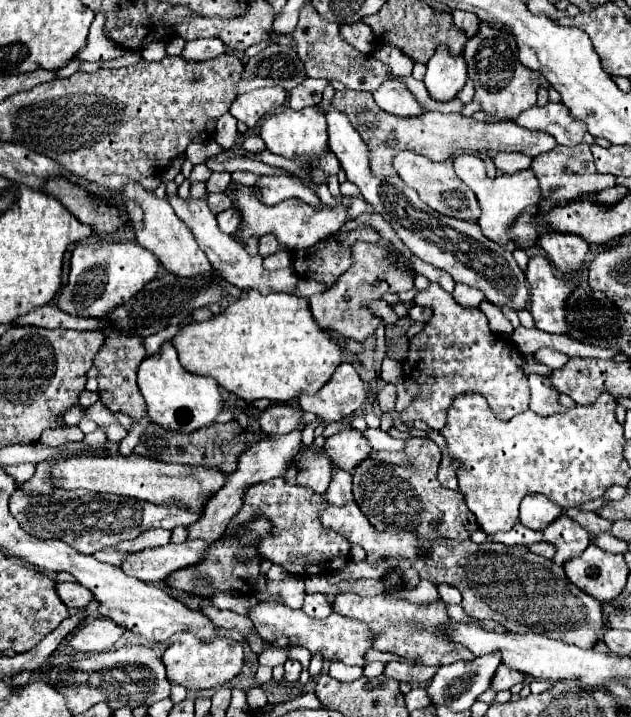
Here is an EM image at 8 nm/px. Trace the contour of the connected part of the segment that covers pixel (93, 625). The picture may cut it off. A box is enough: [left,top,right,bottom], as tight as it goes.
[69,618,125,652]

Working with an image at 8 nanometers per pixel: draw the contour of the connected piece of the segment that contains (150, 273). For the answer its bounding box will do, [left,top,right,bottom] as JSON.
[57,242,159,318]

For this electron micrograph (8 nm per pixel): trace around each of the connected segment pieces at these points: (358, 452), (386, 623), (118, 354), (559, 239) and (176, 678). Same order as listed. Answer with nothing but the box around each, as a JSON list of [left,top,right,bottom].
[[325,428,371,472],[333,594,475,666],[93,332,147,418],[539,234,589,274],[163,632,243,690]]

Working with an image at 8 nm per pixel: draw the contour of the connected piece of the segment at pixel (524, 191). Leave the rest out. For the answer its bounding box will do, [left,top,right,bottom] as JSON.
[455,154,541,246]

